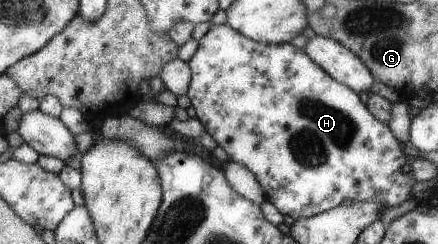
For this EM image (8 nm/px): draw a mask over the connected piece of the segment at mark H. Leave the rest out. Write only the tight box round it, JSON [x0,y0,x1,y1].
[186,23,416,220]

